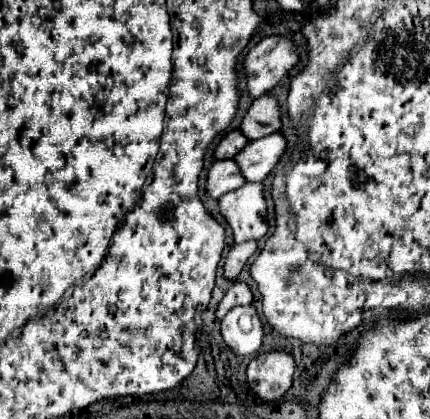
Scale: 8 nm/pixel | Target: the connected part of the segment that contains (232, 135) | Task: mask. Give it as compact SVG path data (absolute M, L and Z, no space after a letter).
M232 130L232 132L228 132L228 134L220 140L220 144L216 146L214 158L216 158L216 160L234 158L248 142L250 142L250 140L248 140L240 130Z

